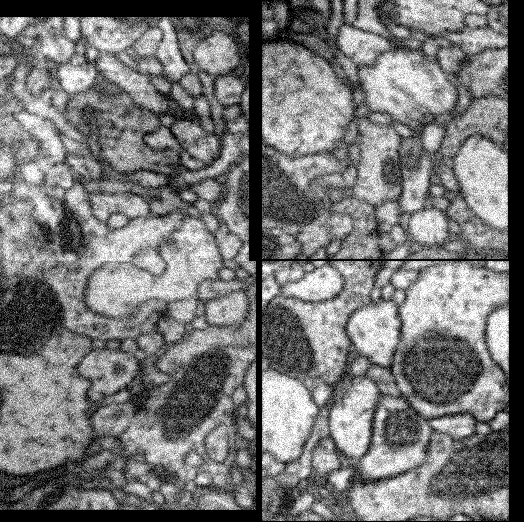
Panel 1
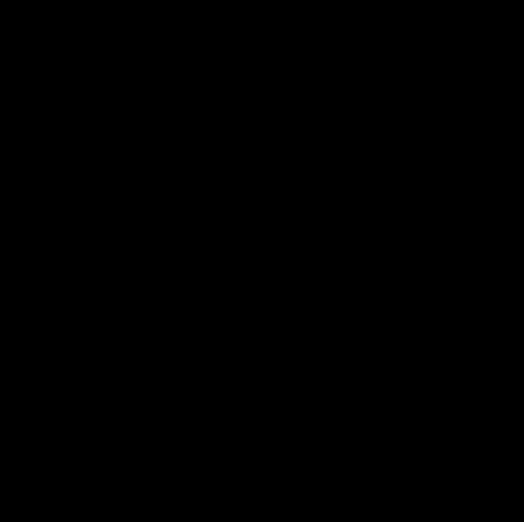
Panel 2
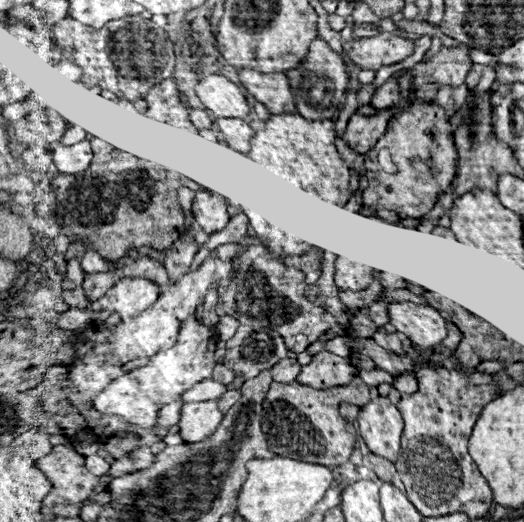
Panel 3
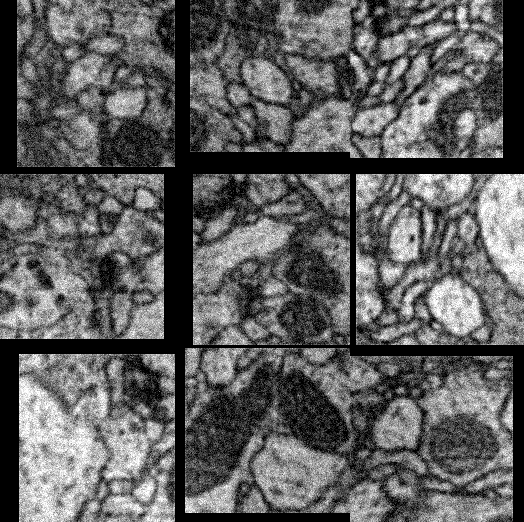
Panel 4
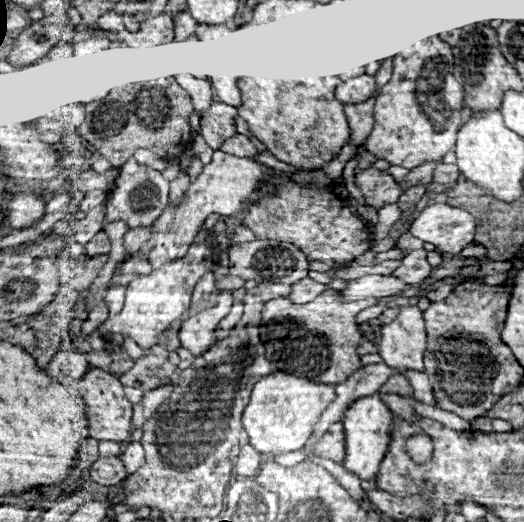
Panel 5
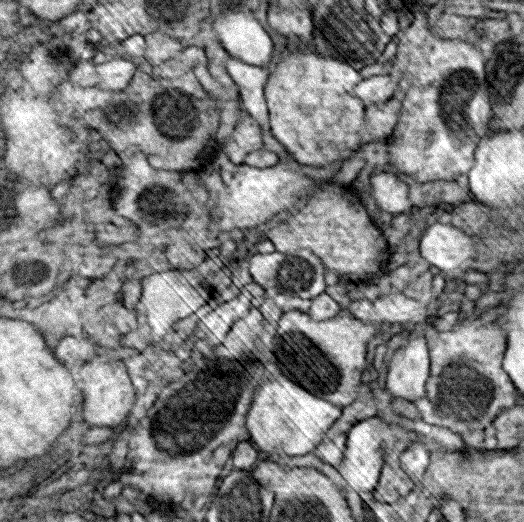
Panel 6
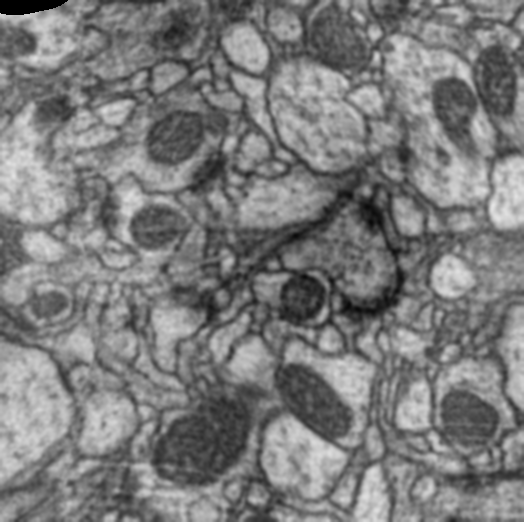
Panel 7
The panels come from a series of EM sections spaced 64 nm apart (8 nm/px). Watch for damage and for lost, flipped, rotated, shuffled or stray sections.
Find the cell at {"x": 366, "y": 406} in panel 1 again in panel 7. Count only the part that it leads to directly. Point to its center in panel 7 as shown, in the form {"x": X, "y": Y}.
{"x": 371, "y": 511}

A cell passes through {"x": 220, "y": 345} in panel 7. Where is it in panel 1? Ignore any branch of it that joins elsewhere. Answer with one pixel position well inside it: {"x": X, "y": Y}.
{"x": 230, "y": 310}

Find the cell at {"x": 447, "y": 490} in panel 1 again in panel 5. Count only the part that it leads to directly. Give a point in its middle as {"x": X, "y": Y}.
{"x": 509, "y": 475}

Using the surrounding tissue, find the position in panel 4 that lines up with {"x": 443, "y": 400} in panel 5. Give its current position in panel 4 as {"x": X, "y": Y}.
{"x": 441, "y": 470}

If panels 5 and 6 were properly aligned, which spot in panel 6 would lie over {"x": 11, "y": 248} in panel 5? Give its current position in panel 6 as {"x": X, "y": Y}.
{"x": 19, "y": 230}

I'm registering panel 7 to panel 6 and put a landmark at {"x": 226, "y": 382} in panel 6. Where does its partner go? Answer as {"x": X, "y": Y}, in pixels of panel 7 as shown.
{"x": 233, "y": 413}

